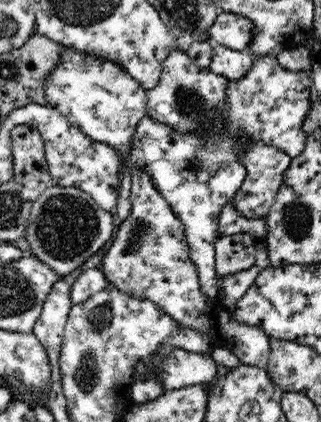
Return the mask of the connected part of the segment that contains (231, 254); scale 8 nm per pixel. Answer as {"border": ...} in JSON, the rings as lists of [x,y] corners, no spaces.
{"border":[[[245,233],[219,236],[214,241],[215,272],[217,280],[234,275],[241,271],[248,271],[256,263],[255,241]]]}

